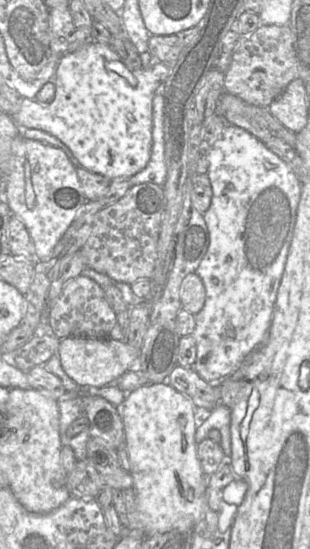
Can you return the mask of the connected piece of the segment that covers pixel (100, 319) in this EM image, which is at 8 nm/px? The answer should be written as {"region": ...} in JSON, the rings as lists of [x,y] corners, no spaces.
{"region":[[[84,275],[71,279],[47,309],[48,322],[58,339],[66,337],[110,339],[109,334],[117,323],[116,313],[109,305],[102,287]]]}

